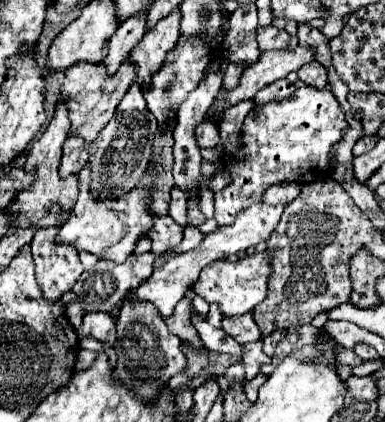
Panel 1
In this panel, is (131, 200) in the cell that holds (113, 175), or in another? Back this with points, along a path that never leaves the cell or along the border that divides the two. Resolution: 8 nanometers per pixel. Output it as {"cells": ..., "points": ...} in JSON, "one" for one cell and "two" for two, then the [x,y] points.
{"cells":"two","points":[[89,162],[92,164],[92,193],[101,200],[116,198],[126,191],[136,188],[144,171]]}

